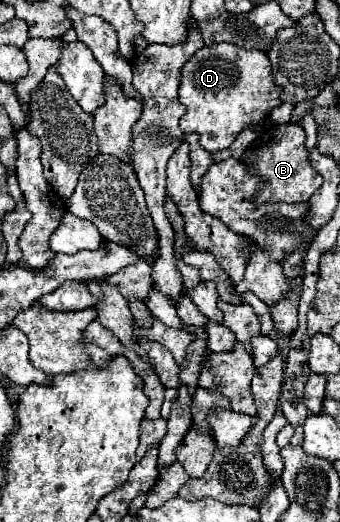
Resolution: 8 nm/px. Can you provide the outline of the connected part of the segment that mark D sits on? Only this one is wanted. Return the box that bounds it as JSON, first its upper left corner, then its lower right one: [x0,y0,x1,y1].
[180,44,280,152]

